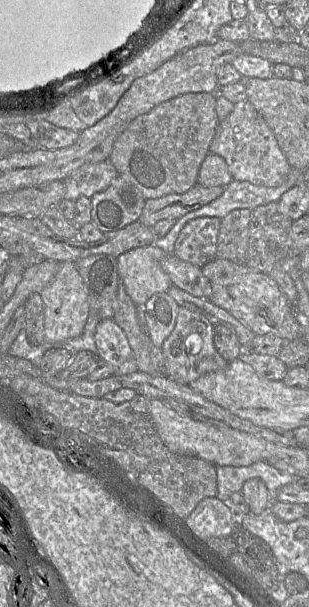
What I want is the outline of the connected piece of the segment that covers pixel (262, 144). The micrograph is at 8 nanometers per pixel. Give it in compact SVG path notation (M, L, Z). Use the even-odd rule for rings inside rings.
M248 100L235 103L233 111L219 123L210 152L224 158L233 180L254 185L280 186L292 170L272 129Z

